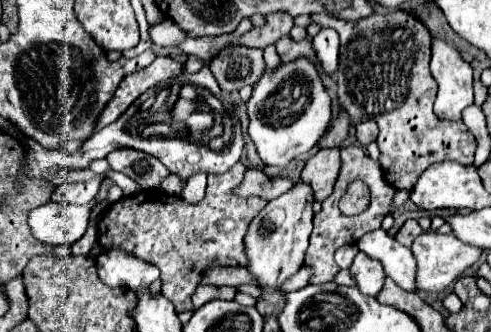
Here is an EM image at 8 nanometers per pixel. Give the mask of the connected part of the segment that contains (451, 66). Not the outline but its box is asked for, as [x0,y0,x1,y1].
[431,39,473,121]

